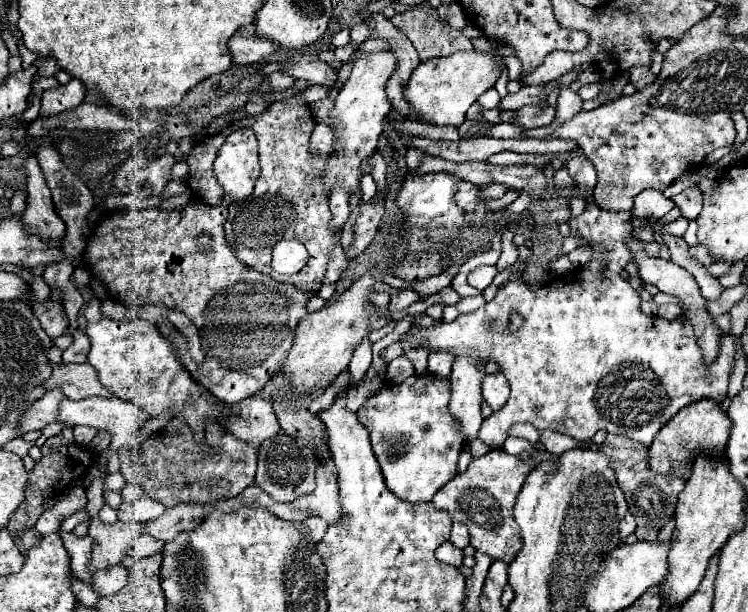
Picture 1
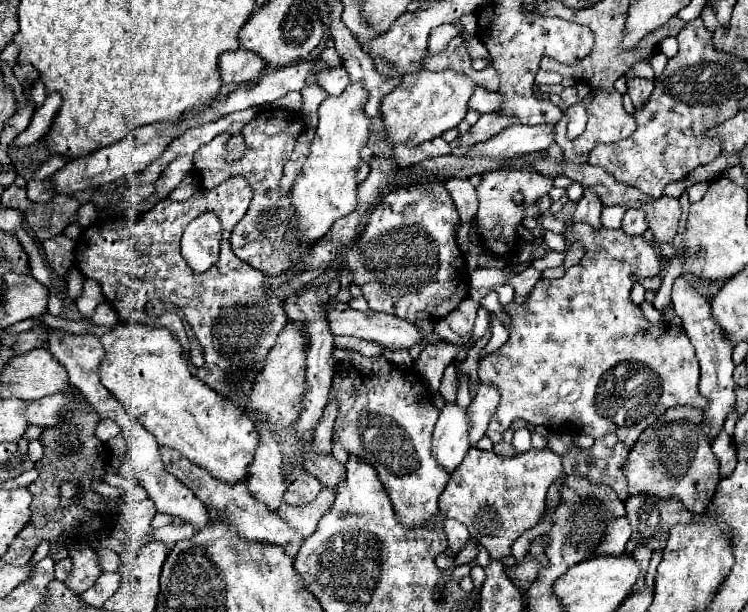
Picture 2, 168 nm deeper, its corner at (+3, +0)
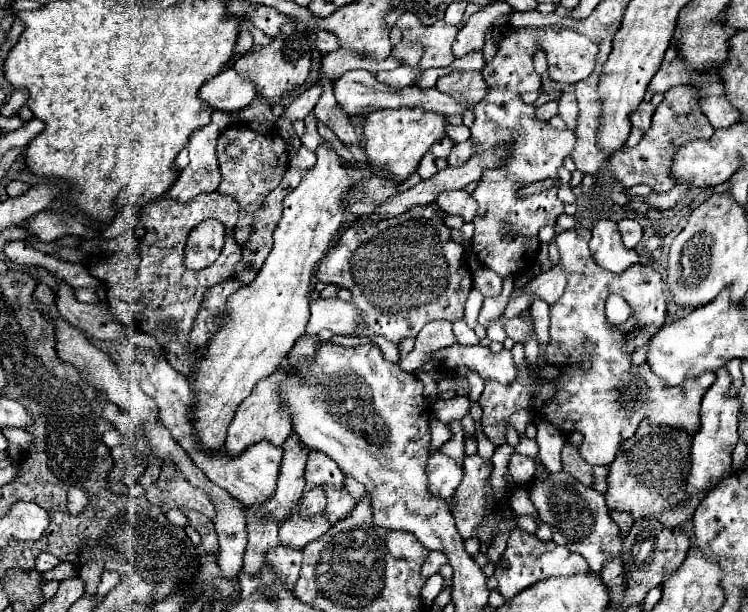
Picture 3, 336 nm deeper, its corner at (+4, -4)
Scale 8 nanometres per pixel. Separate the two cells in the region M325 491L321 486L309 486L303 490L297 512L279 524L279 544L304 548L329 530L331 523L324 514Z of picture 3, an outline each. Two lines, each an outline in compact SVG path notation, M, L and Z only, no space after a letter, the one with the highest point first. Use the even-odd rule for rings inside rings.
M309 486L303 490L297 512L301 513L301 516L304 517L313 516L324 512L326 503L327 500L323 488L321 486Z
M323 512L304 517L301 513L289 514L289 517L279 524L279 544L304 548L311 541L315 541L329 530L331 523Z

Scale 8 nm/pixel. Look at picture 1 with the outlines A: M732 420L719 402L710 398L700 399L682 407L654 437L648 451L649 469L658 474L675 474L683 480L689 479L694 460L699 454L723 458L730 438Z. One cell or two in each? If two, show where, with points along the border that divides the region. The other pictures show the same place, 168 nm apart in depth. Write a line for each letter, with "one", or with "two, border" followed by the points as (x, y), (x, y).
A: one

